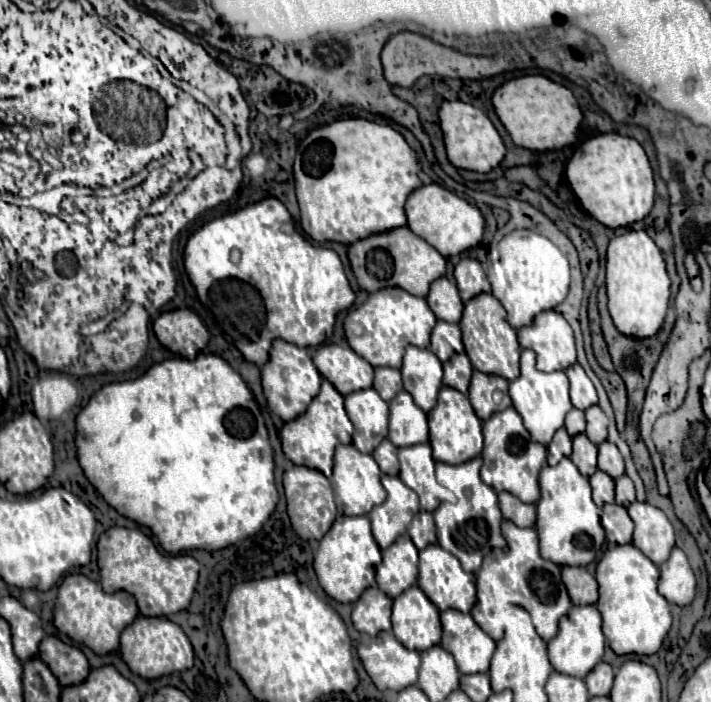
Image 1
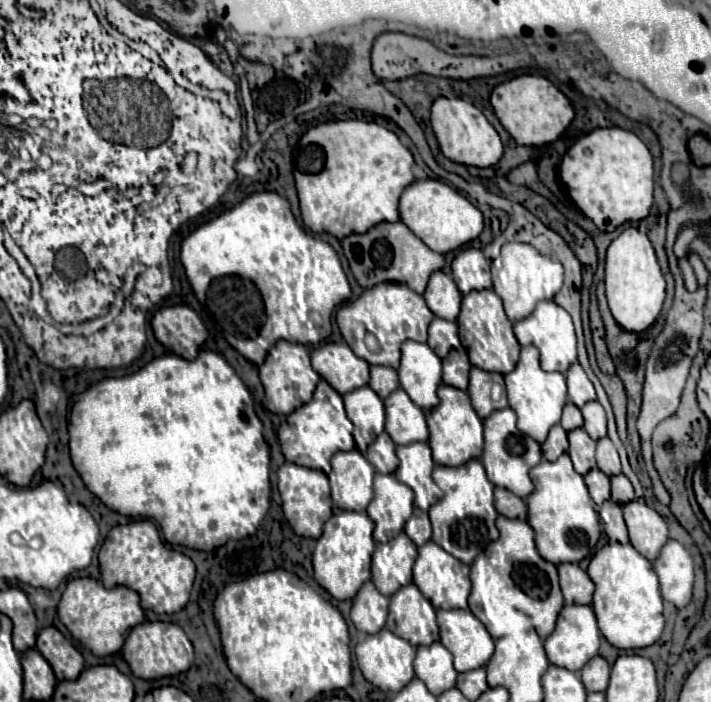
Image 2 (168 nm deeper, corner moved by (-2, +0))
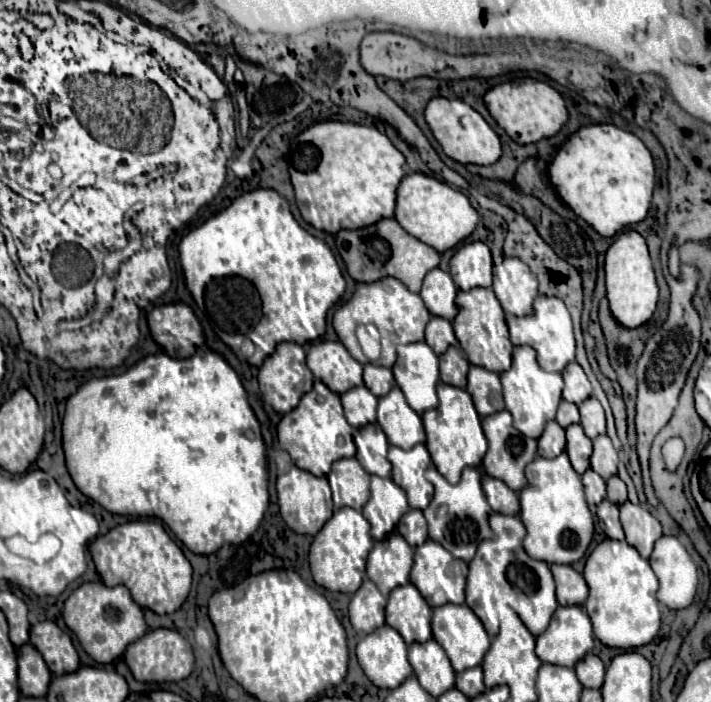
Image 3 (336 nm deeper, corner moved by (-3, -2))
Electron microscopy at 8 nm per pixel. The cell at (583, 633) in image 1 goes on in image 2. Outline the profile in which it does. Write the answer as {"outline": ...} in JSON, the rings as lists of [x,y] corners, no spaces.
{"outline":[[[564,605],[554,633],[544,641],[544,649],[550,663],[574,673],[578,673],[586,665],[586,661],[598,655],[598,647],[600,647],[600,629],[596,623],[594,609],[590,605]]]}

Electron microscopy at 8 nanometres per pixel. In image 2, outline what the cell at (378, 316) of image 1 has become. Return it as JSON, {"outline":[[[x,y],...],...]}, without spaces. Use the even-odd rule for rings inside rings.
{"outline":[[[378,283],[370,289],[366,289],[354,303],[350,303],[350,307],[352,307],[352,319],[362,325],[338,325],[344,341],[350,345],[350,349],[358,357],[368,361],[370,365],[386,365],[392,369],[400,367],[400,345],[408,339],[426,343],[428,325],[434,319],[424,297],[414,293],[410,287],[406,287],[402,283]],[[366,333],[376,335],[376,339],[380,343],[378,353],[372,353],[366,347],[366,343],[364,343]]]}

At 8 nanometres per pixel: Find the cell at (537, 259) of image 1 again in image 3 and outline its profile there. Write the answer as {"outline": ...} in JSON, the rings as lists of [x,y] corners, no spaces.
{"outline":[[[505,257],[493,268],[493,291],[507,315],[531,315],[537,283],[521,259]]]}

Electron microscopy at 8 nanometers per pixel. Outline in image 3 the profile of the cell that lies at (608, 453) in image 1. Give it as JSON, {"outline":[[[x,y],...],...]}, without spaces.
{"outline":[[[599,435],[593,439],[593,455],[591,455],[591,469],[599,473],[603,479],[617,475],[617,453],[613,443],[607,435]]]}

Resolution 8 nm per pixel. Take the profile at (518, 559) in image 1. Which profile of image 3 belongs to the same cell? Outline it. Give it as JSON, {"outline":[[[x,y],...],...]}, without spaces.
{"outline":[[[493,513],[493,515],[489,515],[489,525],[493,529],[493,535],[497,535],[497,537],[485,539],[477,547],[475,559],[468,563],[465,603],[473,609],[473,613],[477,617],[481,617],[491,641],[499,633],[501,619],[509,611],[519,615],[523,619],[525,627],[537,637],[547,629],[547,623],[557,607],[555,583],[553,583],[553,575],[549,571],[549,565],[543,561],[531,559],[523,551],[521,541],[525,537],[525,527],[519,517]]]}

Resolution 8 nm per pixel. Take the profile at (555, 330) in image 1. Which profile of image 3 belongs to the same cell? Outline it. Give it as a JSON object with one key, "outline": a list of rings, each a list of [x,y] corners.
{"outline":[[[537,295],[533,301],[533,315],[527,317],[509,315],[505,321],[509,327],[511,343],[533,347],[537,351],[537,363],[541,369],[563,371],[563,367],[571,363],[571,359],[575,359],[575,337],[571,327],[571,315],[559,297]]]}

